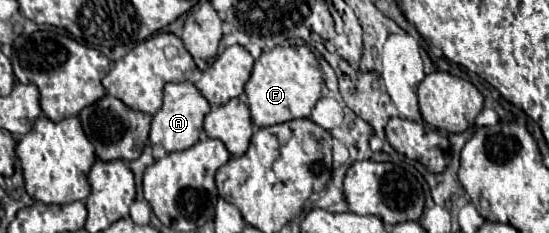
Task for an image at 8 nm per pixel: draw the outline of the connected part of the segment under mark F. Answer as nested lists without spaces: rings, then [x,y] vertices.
[[[275,46],[255,60],[253,74],[245,86],[253,124],[265,128],[295,118],[309,118],[315,102],[321,98],[323,72],[317,56],[307,46]]]

